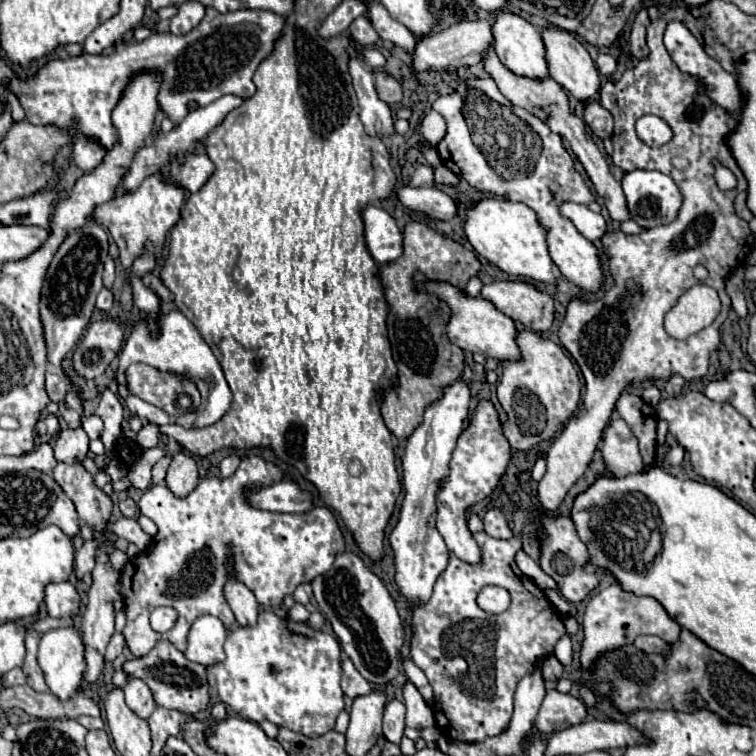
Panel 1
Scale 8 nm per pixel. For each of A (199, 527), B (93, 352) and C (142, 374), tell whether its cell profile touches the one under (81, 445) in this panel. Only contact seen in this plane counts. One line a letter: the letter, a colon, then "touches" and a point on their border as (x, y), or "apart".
A: apart
B: apart
C: apart

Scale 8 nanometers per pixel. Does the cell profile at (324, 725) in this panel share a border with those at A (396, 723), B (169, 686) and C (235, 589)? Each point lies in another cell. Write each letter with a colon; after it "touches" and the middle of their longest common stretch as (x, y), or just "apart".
A: apart
B: touches (207, 680)
C: touches (251, 626)

